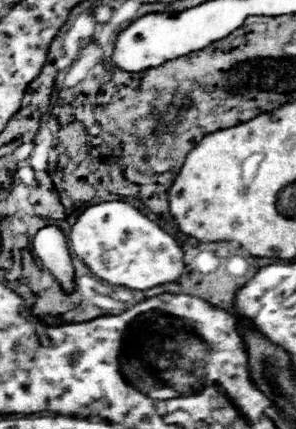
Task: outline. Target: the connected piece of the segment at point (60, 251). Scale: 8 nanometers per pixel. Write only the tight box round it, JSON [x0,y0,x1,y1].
[32,225,74,293]

